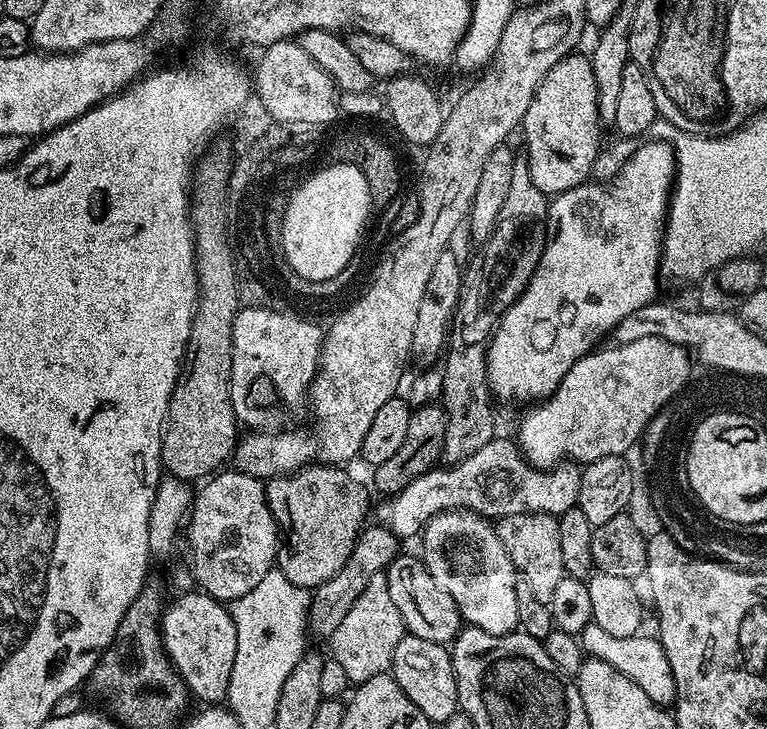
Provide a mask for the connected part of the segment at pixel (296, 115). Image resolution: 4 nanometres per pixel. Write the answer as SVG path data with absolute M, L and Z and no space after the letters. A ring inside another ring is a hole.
M295 39L279 40L259 53L260 61L254 64L259 75L260 95L264 104L284 120L324 121L333 115L332 100L338 95L336 83L306 54L303 43Z

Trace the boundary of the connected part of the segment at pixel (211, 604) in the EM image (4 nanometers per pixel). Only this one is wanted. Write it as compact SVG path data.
M203 590L185 591L176 597L177 600L162 612L160 634L164 638L164 651L195 699L197 696L208 706L219 705L228 695L230 670L234 670L234 650L238 650L232 613Z

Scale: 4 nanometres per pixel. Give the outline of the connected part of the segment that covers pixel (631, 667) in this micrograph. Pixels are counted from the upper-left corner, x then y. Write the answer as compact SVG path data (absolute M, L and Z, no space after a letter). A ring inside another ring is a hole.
M591 623L578 633L578 639L580 647L591 659L601 660L614 666L614 670L618 670L626 678L630 678L630 682L634 682L639 688L646 690L646 694L655 704L661 706L675 705L676 687L670 670L670 662L666 658L666 650L662 650L659 639L655 635L644 635L637 634L630 638L614 638L614 634L606 634L606 630L602 630L602 626Z

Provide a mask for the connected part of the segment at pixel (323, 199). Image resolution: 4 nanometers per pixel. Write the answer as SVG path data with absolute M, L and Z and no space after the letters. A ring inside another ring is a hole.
M339 162L335 168L332 168L330 174L324 176L316 176L316 180L313 184L306 185L306 190L302 190L298 194L297 200L292 200L293 212L288 219L288 223L284 226L284 248L290 249L290 259L292 263L297 263L298 267L301 268L301 271L306 273L311 280L321 281L322 279L334 279L339 277L344 267L352 260L352 255L356 252L356 247L360 244L360 227L368 220L368 211L373 211L373 205L370 198L370 190L367 188L367 180L363 176L362 170L356 165L347 164L345 162Z

